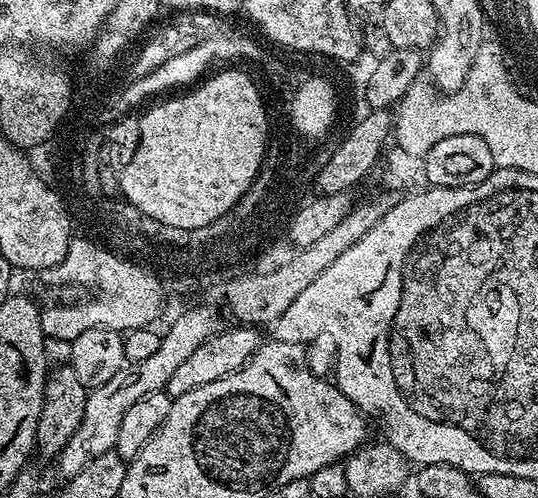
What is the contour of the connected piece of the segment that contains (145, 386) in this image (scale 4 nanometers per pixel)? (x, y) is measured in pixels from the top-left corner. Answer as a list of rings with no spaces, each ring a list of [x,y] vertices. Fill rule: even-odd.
[[[209,311],[184,314],[184,319],[176,324],[170,334],[160,337],[158,350],[154,350],[150,358],[145,358],[137,364],[128,364],[122,370],[118,370],[118,374],[114,374],[110,382],[88,392],[85,418],[58,457],[60,472],[64,478],[72,477],[82,471],[94,454],[102,455],[115,449],[118,429],[122,427],[122,417],[126,415],[126,410],[130,410],[130,406],[134,406],[138,398],[146,398],[146,394],[165,391],[170,382],[170,374],[174,374],[174,369],[180,363],[186,362],[186,358],[190,358],[190,354],[194,354],[194,350],[198,350],[202,342],[206,342],[214,335],[212,328],[215,325],[216,319]]]

